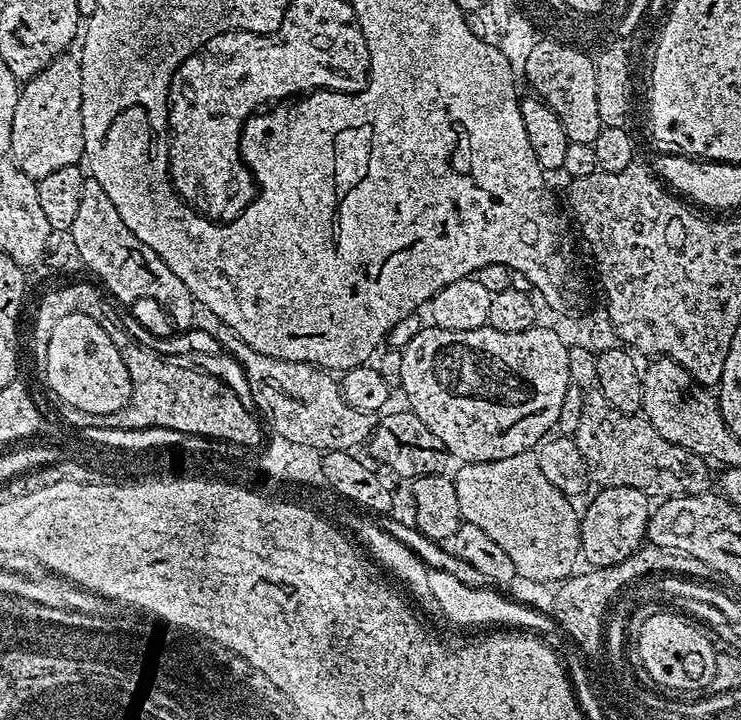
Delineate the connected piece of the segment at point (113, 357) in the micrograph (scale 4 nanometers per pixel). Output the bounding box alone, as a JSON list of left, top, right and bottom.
[42,312,130,414]

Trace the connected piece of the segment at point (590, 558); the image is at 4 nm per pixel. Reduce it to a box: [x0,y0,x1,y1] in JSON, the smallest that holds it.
[580,486,650,568]

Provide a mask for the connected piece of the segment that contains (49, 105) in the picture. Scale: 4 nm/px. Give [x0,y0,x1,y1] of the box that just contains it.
[9,55,85,180]

